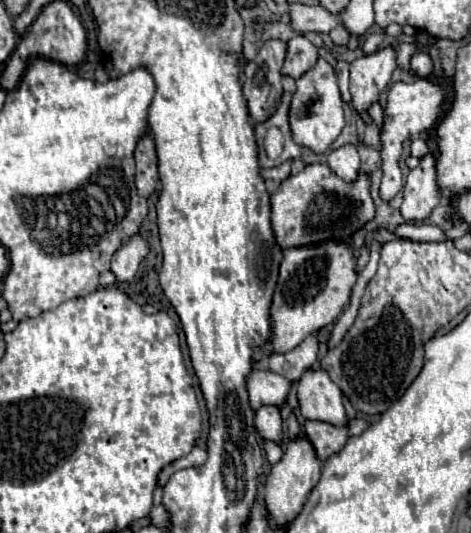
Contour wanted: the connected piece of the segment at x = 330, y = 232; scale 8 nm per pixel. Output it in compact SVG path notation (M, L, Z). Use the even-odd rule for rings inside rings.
M308 164L302 172L290 174L270 196L270 206L274 238L282 250L318 246L326 240L350 242L376 214L368 174L358 174L356 180L346 182L338 178L328 164Z

